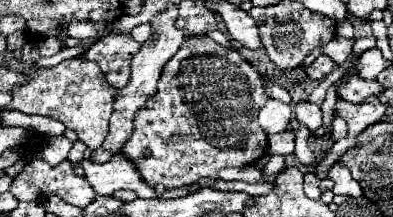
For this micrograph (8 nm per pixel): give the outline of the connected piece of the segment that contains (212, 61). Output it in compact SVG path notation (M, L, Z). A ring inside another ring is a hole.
M211 37L185 39L181 49L163 67L159 89L147 109L141 109L135 117L135 129L125 143L125 157L129 157L147 185L165 185L165 189L177 189L195 183L201 177L217 177L225 167L243 167L261 159L267 151L267 135L257 121L259 109L267 103L265 81L255 65L251 65L239 51L215 43Z

